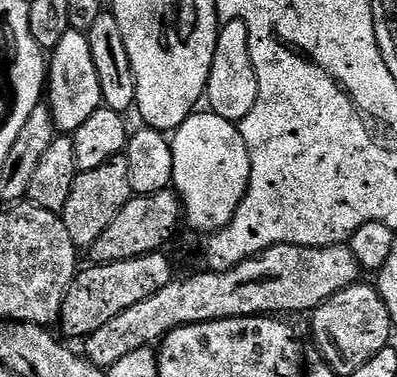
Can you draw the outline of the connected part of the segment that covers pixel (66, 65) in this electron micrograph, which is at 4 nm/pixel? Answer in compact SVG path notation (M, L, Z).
M72 28L68 34L61 36L61 44L57 44L50 55L45 83L45 105L51 110L56 131L67 136L74 134L77 128L81 128L81 124L85 124L85 120L89 120L89 116L93 116L93 112L103 106L101 80L97 80L97 64L93 64L93 52L86 33L78 34L78 29Z

